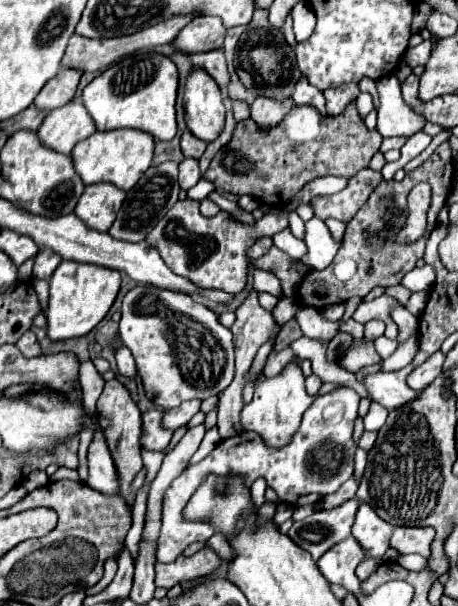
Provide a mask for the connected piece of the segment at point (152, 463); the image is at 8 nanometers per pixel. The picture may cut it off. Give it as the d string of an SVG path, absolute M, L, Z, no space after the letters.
M142 451L142 461L148 469L148 475L146 475L146 485L152 483L152 479L156 477L160 465L162 465L162 459L164 459L164 453L154 453L154 451Z

